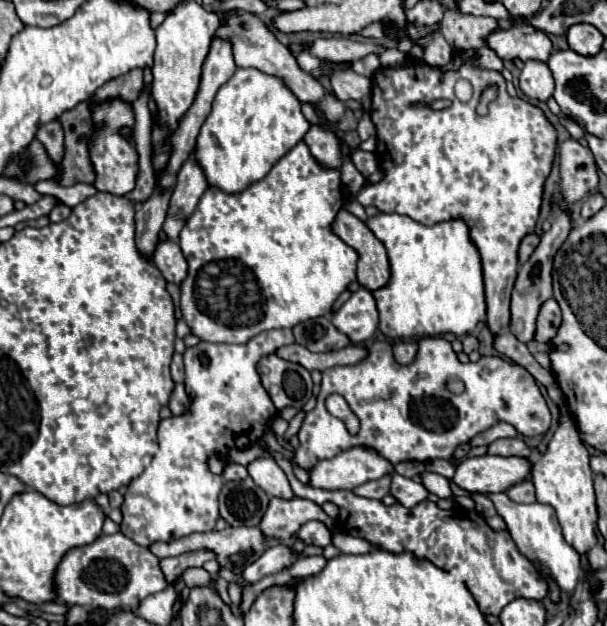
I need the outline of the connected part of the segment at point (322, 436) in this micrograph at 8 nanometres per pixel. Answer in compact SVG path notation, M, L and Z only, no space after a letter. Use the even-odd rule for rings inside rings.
M439 336L421 338L417 356L407 366L393 358L389 342L375 340L367 352L367 358L359 364L333 366L323 372L317 406L307 412L297 434L299 446L293 452L293 462L299 468L309 472L317 462L359 444L373 446L391 464L451 458L457 446L467 444L473 436L499 422L509 422L521 436L529 438L549 430L551 414L535 378L515 362L501 356L481 356L477 362L461 364L451 344ZM451 378L465 384L461 394L449 392L447 382ZM329 394L341 394L347 400L361 422L357 436L351 436L345 422L327 412L325 398Z

